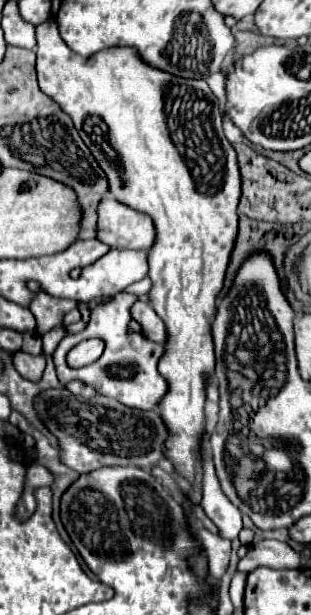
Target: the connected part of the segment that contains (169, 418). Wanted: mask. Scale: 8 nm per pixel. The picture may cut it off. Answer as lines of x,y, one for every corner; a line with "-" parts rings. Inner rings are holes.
53,19
37,27
37,75
39,87
73,119
81,139
93,151
109,181
109,193
123,205
149,215
155,225
155,243
147,251
151,291
149,303
167,327
165,353
159,361
159,373
165,375
169,393
159,401
159,413
169,429
163,455
173,463
179,477
191,483
187,497
201,505
201,489
195,487
197,463
201,461
203,435
207,433
205,389
215,369
215,349
211,321
217,313
217,295
225,285
225,273
235,247
239,219
237,203
241,197
241,179
237,157
221,129
221,109
207,81
181,79
145,65
133,49
103,49
87,59
77,57
59,37

